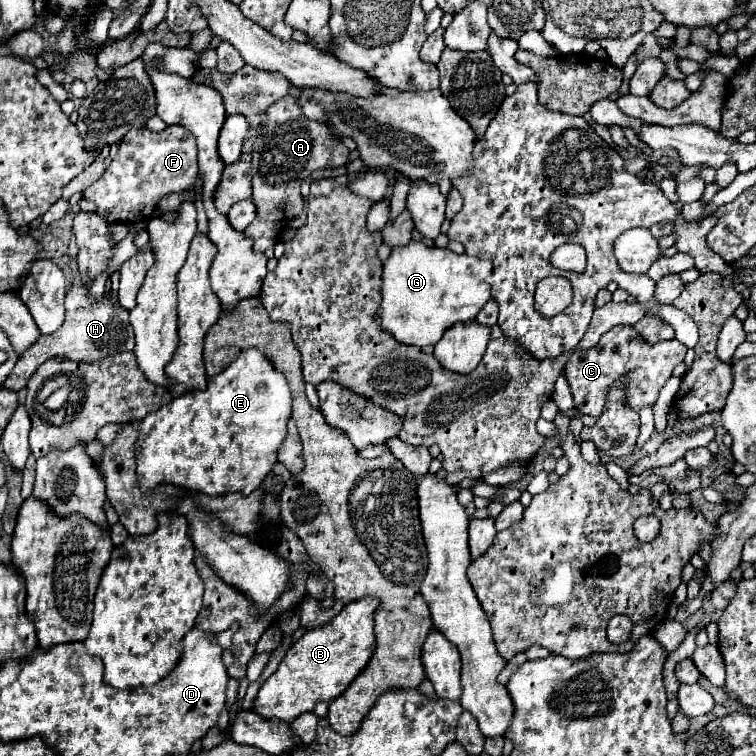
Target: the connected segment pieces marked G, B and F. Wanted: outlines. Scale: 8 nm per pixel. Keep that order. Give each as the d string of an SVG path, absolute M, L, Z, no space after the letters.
M410 242L408 246L394 248L390 258L384 262L382 272L382 304L380 304L380 320L382 328L390 332L402 344L414 344L418 348L436 344L446 328L456 322L470 322L476 318L480 308L492 298L492 262L480 260L468 254L456 254L448 248L428 248L422 242Z
M376 598L350 602L326 626L304 632L304 636L288 648L278 670L260 686L256 698L252 700L252 710L258 716L276 716L284 722L292 722L296 716L310 712L318 700L330 702L340 696L372 656L376 644L374 610L378 604L380 602Z
M166 126L162 132L132 128L122 140L116 158L100 180L84 190L84 198L96 204L96 212L108 222L138 224L152 218L162 196L190 190L198 180L196 140L184 126Z

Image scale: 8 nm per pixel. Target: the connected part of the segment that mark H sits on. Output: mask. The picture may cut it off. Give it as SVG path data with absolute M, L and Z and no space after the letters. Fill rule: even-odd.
M74 280L72 288L66 292L66 320L64 324L48 336L40 336L32 348L28 348L16 362L14 370L4 382L4 388L18 392L24 388L30 380L30 376L38 370L40 364L44 364L48 358L64 356L78 362L96 362L104 356L114 356L116 352L134 350L134 336L124 336L124 330L128 328L128 310L118 304L118 300L112 300L112 292L104 292L104 300L92 300L90 288L82 280Z

